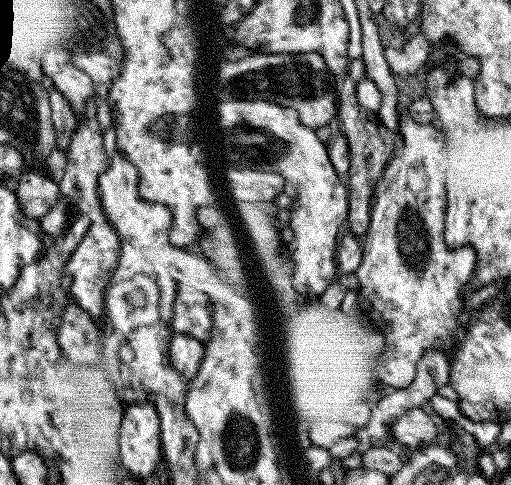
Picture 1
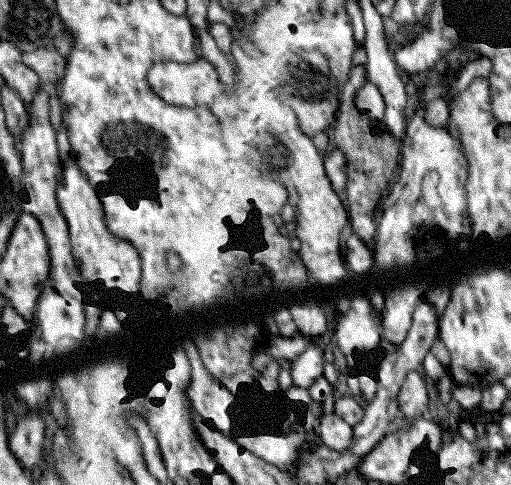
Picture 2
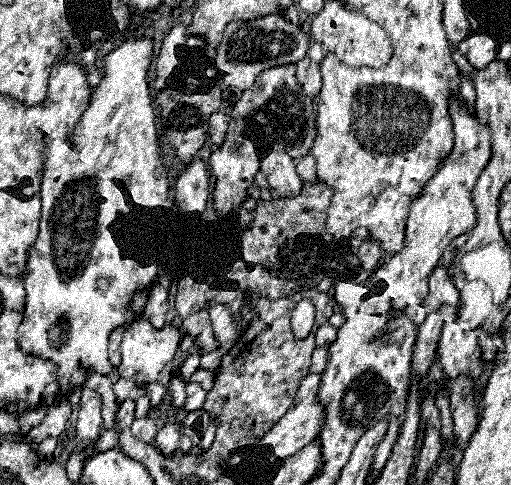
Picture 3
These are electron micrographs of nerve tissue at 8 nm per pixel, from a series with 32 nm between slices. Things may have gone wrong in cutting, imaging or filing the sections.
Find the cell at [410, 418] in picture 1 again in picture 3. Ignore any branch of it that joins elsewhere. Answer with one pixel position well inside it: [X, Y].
[89, 426]

